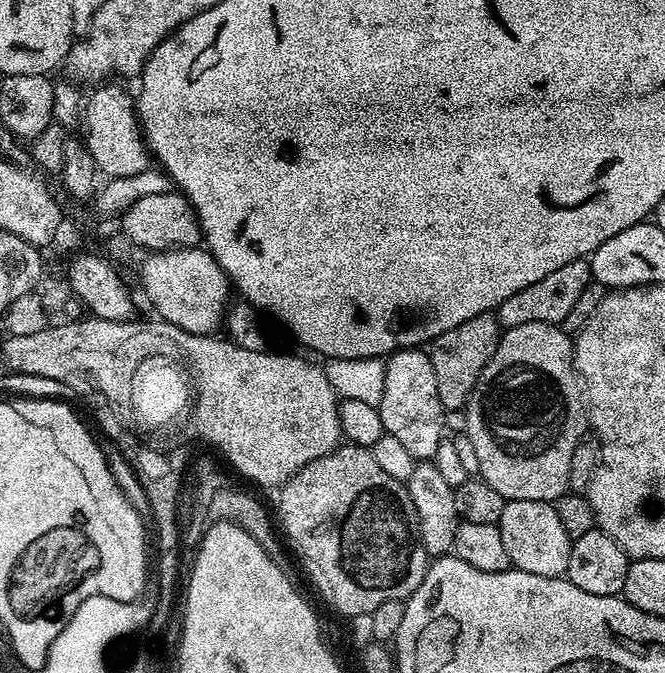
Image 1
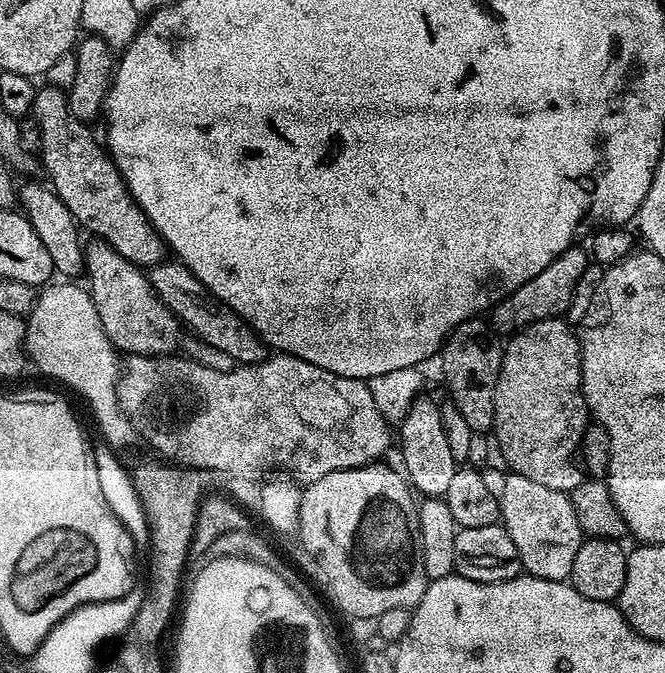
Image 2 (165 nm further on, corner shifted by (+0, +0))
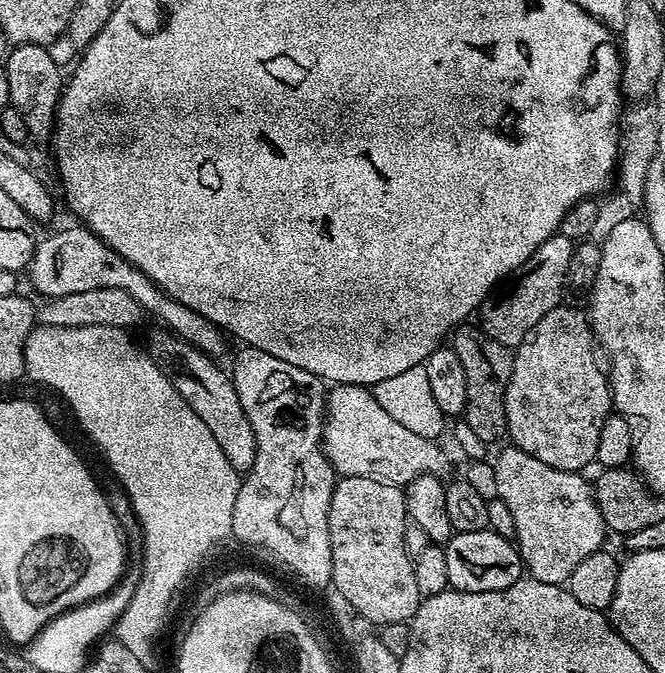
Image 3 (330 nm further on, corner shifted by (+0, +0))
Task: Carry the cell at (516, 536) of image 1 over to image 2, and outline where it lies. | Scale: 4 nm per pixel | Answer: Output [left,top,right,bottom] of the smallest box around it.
[500,471,586,581]

